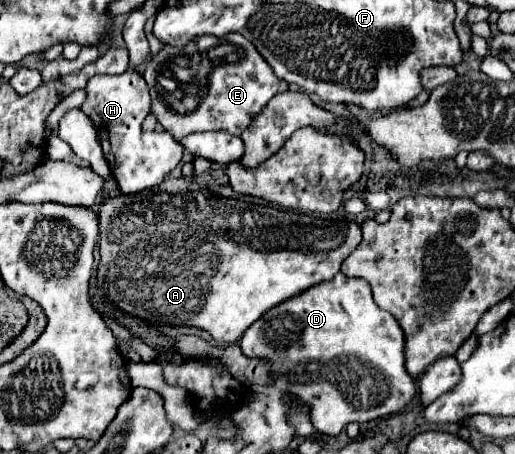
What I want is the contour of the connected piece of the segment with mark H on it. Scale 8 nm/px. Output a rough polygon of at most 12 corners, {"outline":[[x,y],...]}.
{"outline":[[137,70],[88,81],[81,108],[119,190],[161,184],[183,146],[141,130]]}

